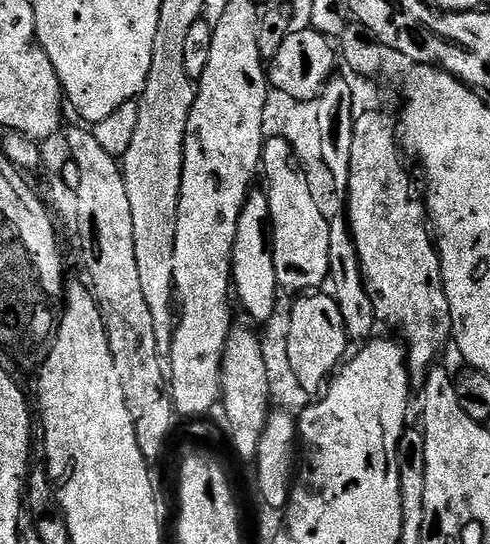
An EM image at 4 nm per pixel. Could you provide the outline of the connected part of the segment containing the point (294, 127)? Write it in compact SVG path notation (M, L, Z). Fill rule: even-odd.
M271 88L268 99L264 105L264 120L262 126L263 136L281 137L283 136L292 147L300 159L306 171L309 190L315 204L317 204L321 214L327 221L332 221L340 215L344 209L343 196L336 194L332 173L328 171L324 159L322 159L322 132L318 129L318 117L315 104L309 101L293 99L292 95L285 94L276 88Z

